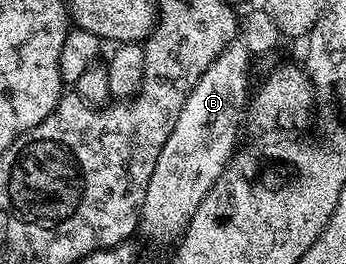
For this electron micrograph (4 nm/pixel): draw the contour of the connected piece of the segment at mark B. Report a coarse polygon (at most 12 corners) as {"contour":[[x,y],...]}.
{"contour":[[235,40],[163,144],[138,233],[180,237],[239,146],[251,94]]}

